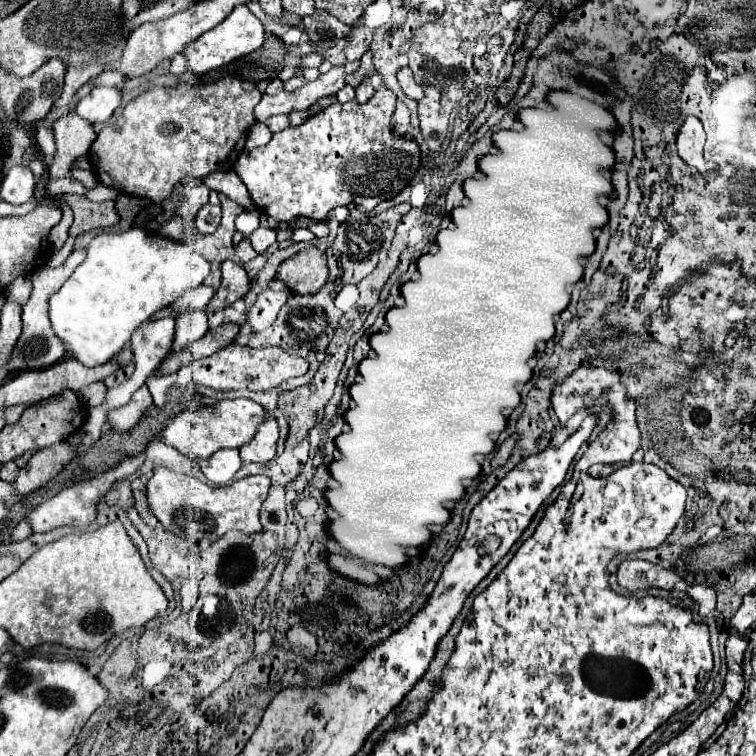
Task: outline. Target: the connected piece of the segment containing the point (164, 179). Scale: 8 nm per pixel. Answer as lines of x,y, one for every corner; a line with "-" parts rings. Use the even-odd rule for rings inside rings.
235,76
223,78
217,84
195,88
193,84
179,84
177,88
153,88
139,98
131,100
115,126
105,126
91,146
89,162
99,184
115,188
125,194
163,202
173,186
185,176
205,178
217,170
229,170
245,148
247,134
255,124
253,108
259,104
261,92
253,82

